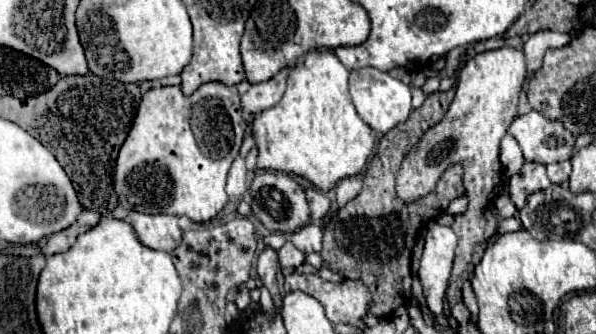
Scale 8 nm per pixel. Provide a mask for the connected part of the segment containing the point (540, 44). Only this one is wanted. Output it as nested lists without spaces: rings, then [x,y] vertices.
[[[539,31],[535,35],[529,35],[523,47],[523,53],[527,57],[527,79],[541,69],[541,61],[547,49],[557,49],[565,47],[571,43],[569,33],[555,33],[555,31]]]

